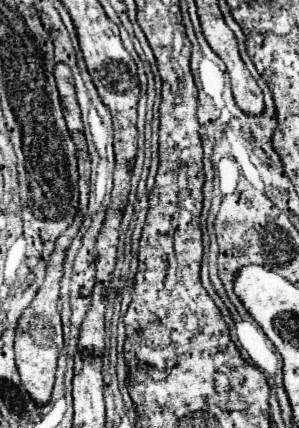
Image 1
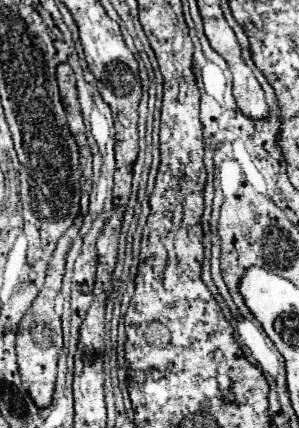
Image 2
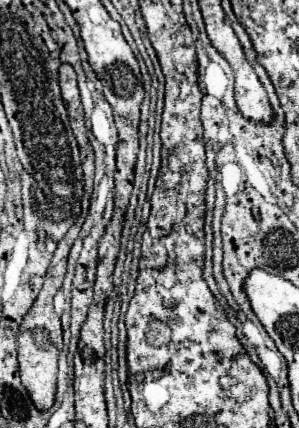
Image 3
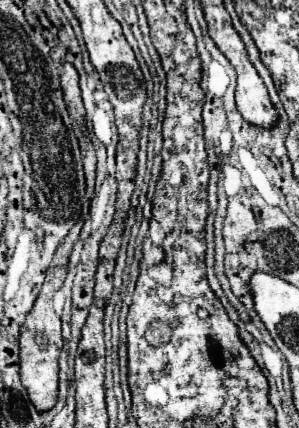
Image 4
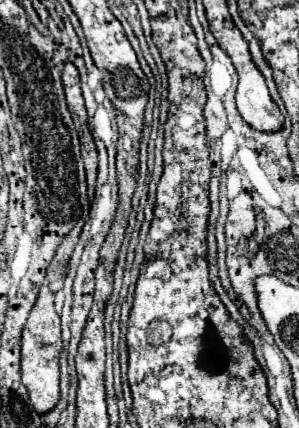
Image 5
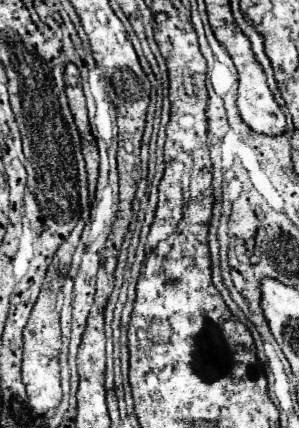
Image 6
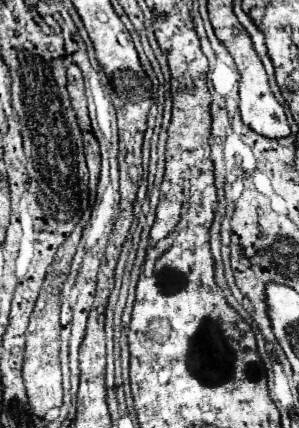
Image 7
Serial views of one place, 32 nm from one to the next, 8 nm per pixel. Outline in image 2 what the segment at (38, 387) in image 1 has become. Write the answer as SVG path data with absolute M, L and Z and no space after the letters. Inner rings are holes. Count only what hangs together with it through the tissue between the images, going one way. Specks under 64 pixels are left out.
M74 222L66 234L58 240L58 246L52 254L52 260L46 270L46 282L42 290L38 292L36 300L32 302L30 310L24 314L20 326L18 326L18 338L16 338L16 352L18 352L18 366L20 366L20 376L22 384L32 396L34 404L38 408L46 408L52 404L52 394L54 394L54 384L56 384L56 362L58 354L62 350L62 326L60 326L60 316L54 312L54 298L60 292L62 286L62 276L64 276L64 264L66 264L66 254L78 236L82 222Z

